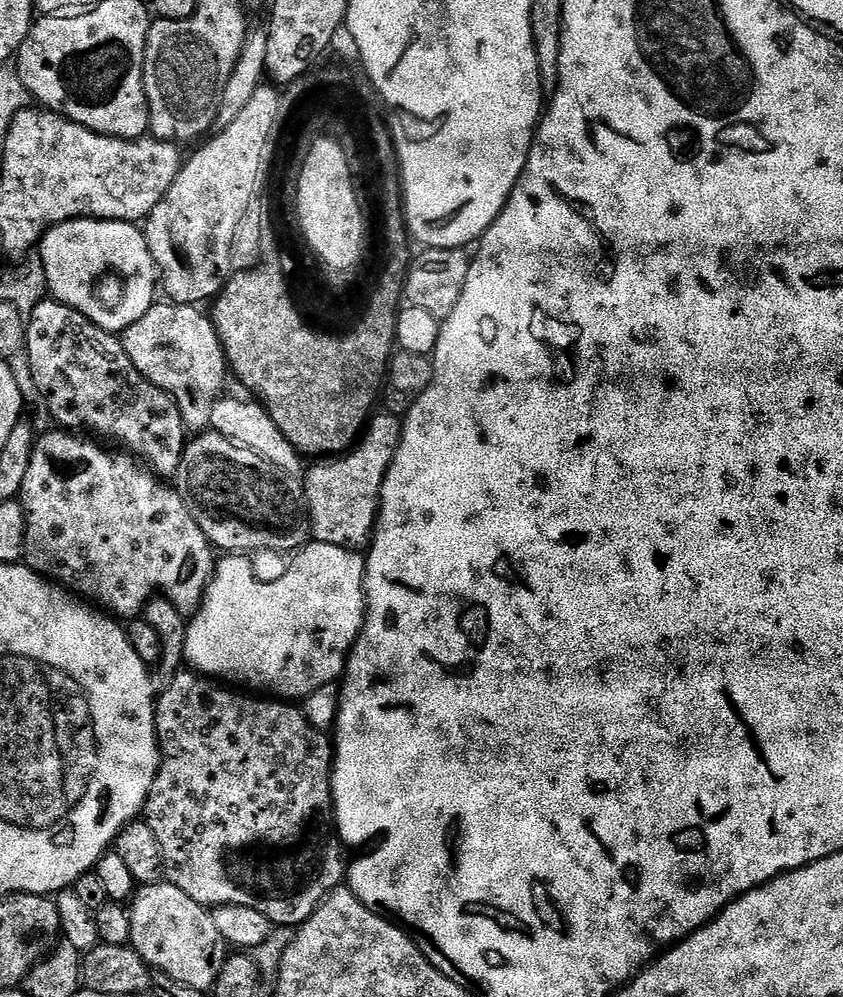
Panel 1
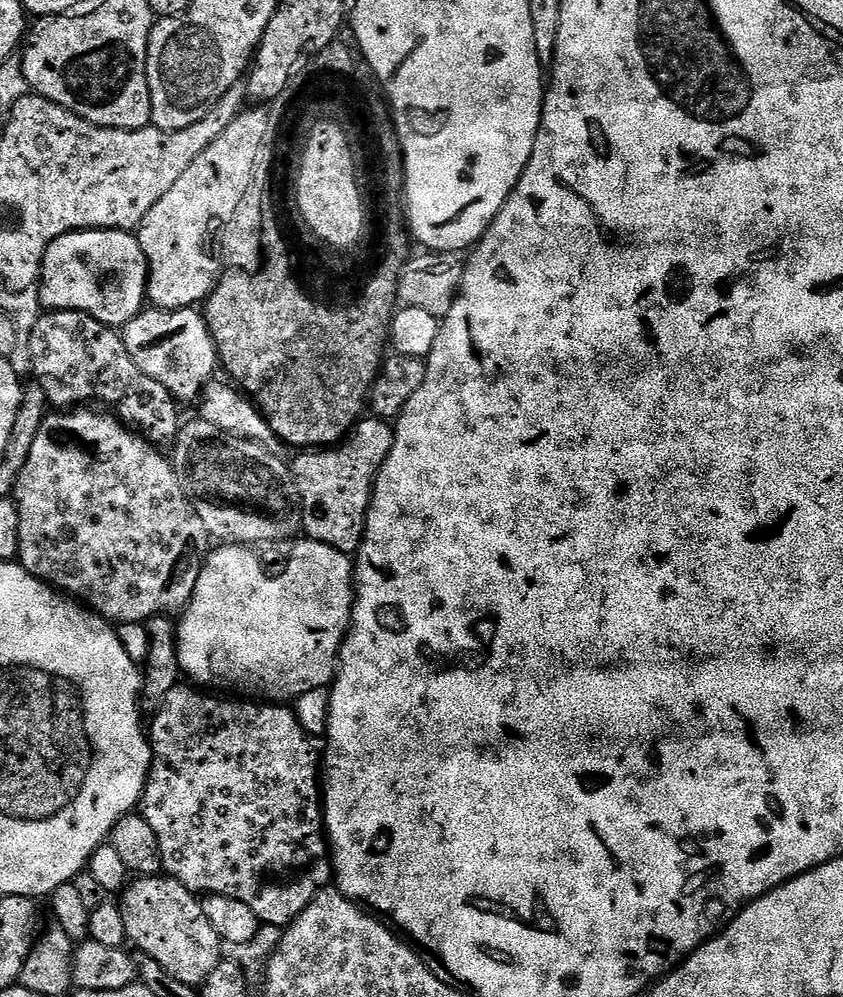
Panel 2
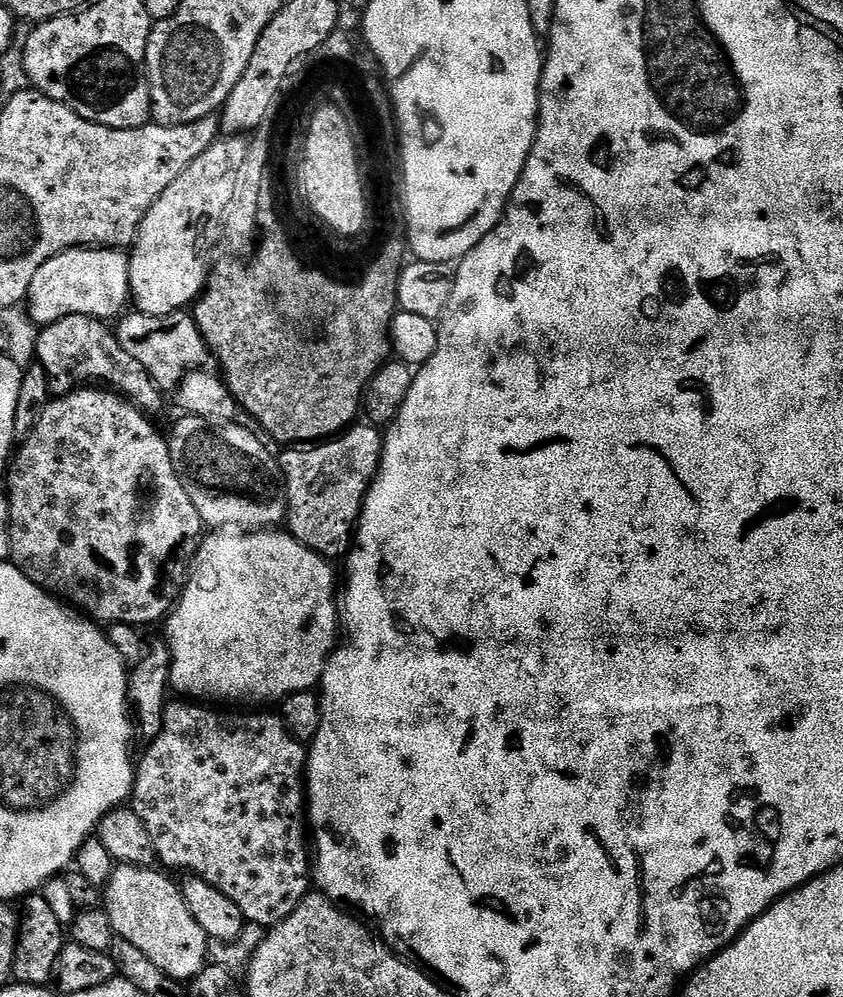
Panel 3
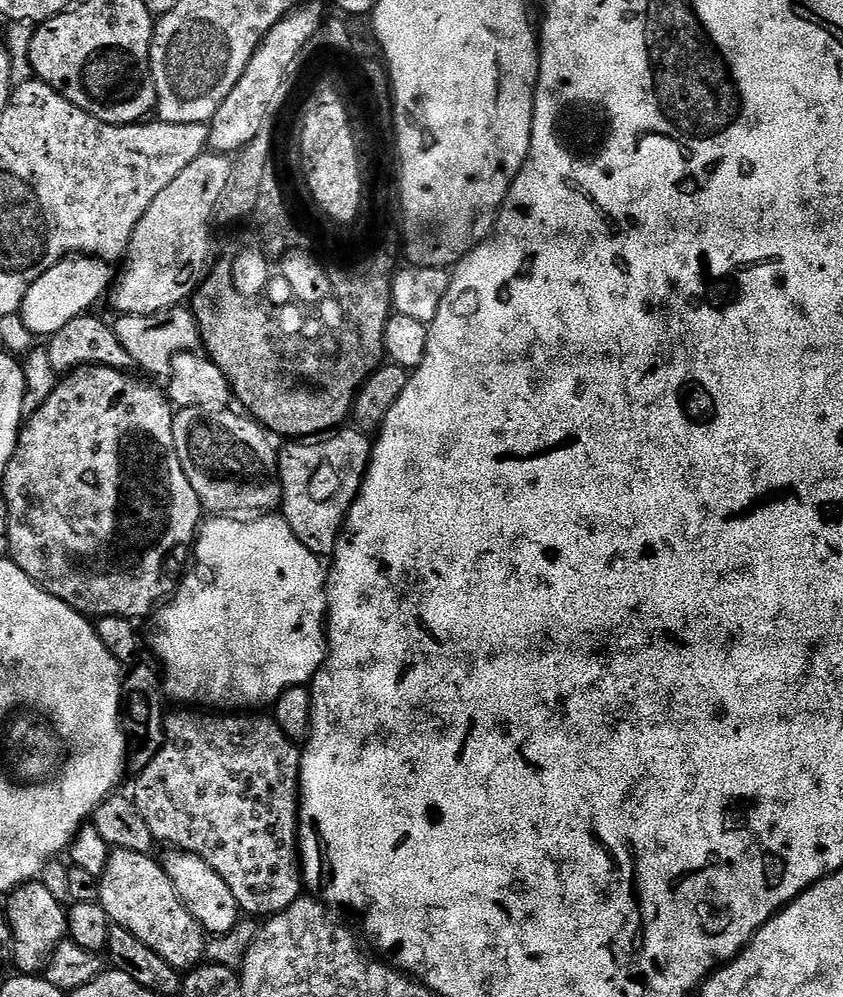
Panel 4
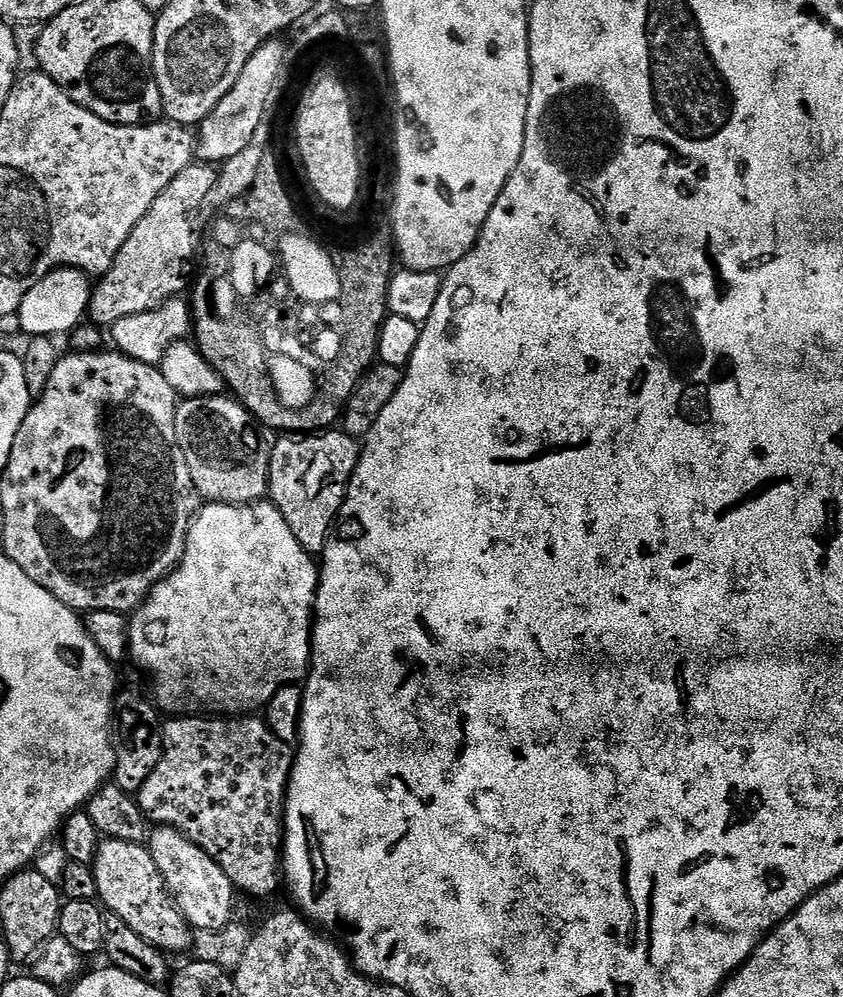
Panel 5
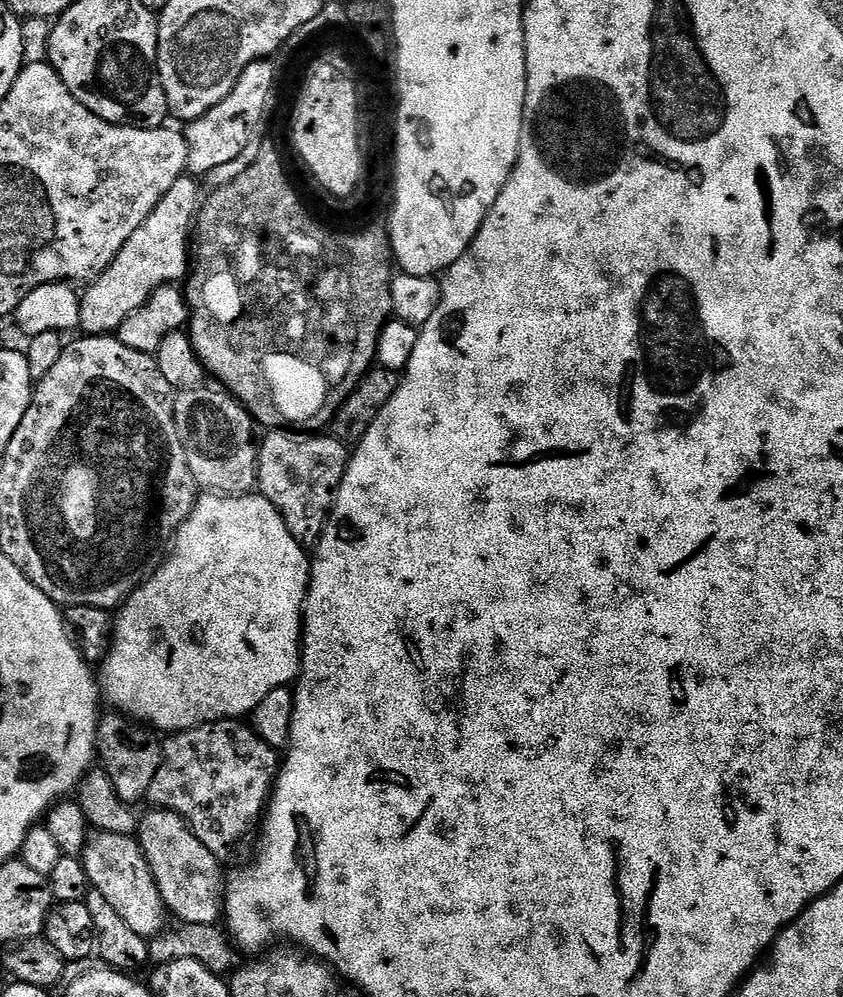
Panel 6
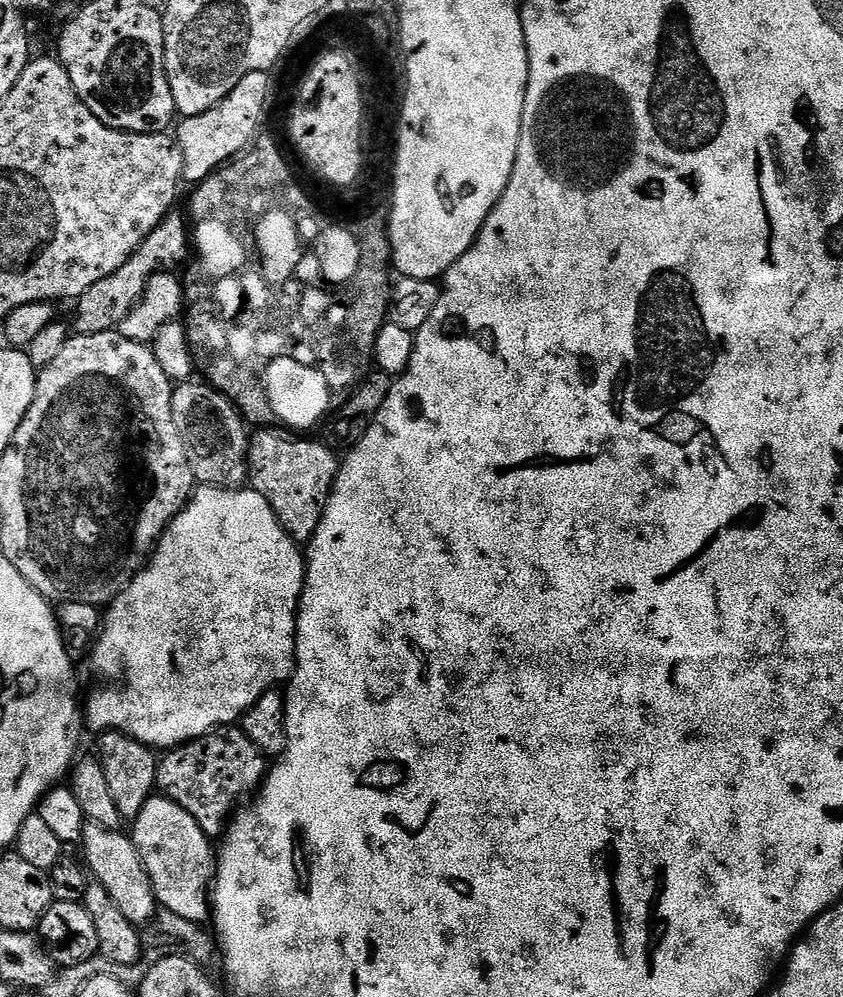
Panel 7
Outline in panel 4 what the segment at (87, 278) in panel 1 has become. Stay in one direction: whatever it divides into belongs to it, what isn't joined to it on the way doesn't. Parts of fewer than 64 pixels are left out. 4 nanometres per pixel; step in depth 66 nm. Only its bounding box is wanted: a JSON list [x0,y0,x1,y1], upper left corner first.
[18,256,114,338]

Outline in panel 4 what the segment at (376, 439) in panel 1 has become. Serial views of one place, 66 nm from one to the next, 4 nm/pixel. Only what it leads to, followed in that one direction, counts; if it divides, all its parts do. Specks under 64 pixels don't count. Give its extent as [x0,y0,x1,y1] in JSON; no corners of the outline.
[278,426,373,558]

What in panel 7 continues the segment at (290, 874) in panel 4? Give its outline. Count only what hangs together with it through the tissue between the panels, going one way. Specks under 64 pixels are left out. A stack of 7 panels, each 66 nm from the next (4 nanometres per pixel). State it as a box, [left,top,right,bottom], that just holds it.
[156,726,266,838]

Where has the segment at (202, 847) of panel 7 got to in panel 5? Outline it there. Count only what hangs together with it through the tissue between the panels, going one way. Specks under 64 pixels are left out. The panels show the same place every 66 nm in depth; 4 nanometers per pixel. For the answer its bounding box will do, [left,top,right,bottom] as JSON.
[146,826,234,931]

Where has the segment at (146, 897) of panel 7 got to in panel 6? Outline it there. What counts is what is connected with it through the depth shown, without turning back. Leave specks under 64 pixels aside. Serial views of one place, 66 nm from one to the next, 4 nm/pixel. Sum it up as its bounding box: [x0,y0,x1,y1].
[82,831,170,938]

